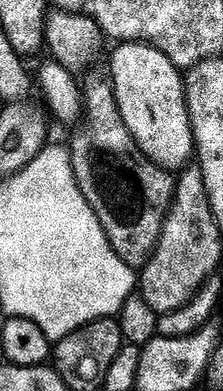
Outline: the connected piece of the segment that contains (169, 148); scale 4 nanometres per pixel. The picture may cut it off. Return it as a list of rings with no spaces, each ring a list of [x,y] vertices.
[[[124,42],[112,56],[111,87],[116,93],[118,110],[126,130],[139,146],[140,153],[159,168],[173,174],[193,163],[196,140],[192,137],[192,123],[188,103],[184,97],[184,81],[181,69],[170,62],[151,44]]]

